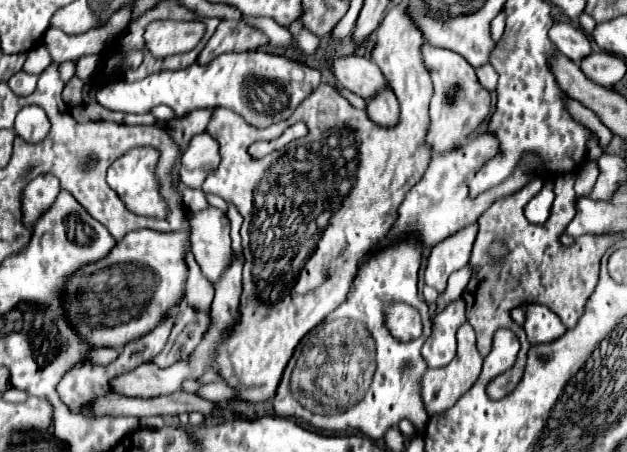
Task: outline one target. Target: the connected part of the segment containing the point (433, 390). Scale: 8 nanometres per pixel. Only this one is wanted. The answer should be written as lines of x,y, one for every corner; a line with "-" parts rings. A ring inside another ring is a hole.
464,323
460,325
458,333
456,333
456,339
458,339
458,353
456,357
452,359
450,365
442,367
442,369
430,369
426,371
426,377
422,379
422,399
424,399
424,405
426,405
426,411
430,415
434,413
442,413
446,409
450,409
478,379
480,375
480,369
482,369
482,355
478,353
476,349
476,337
474,337
474,329

